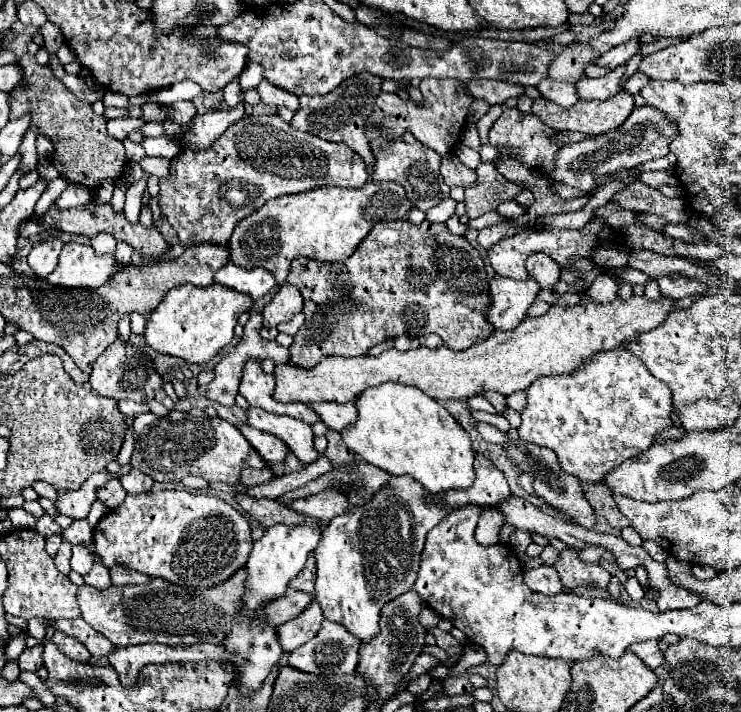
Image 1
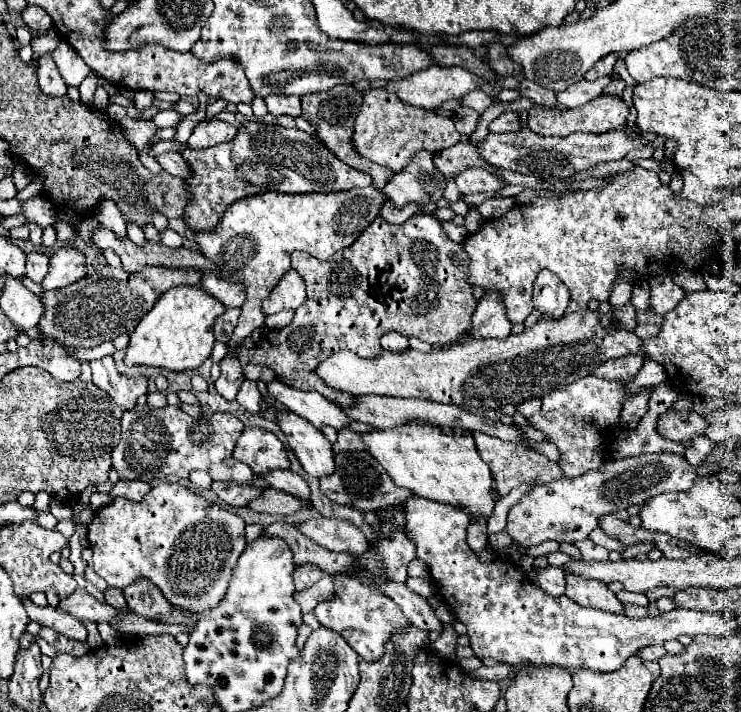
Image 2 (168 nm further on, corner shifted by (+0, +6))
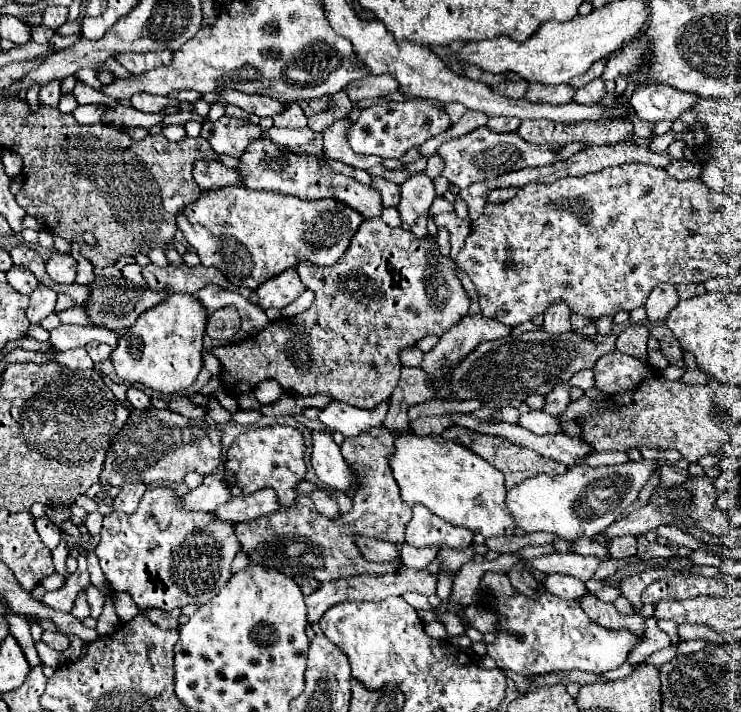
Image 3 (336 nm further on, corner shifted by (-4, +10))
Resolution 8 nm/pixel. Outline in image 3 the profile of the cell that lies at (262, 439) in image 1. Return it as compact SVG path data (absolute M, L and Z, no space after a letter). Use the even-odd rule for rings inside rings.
M288 425L248 429L246 433L238 435L226 451L224 467L228 473L236 475L238 487L242 487L244 493L254 493L258 489L272 487L280 499L280 505L290 507L298 497L298 493L294 493L294 487L304 479L306 473L302 435Z

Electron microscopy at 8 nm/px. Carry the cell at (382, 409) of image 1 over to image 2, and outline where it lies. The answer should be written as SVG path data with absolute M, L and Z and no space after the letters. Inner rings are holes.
M404 425L400 429L384 429L362 435L368 445L368 453L384 467L388 477L416 493L418 497L452 505L456 509L470 511L472 521L482 517L488 519L494 511L494 481L488 465L480 459L476 443L470 431L456 429L428 429L428 425ZM460 433L460 435L456 435Z

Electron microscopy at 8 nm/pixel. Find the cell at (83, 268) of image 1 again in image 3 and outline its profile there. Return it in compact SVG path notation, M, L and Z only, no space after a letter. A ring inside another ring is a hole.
M54 253L46 261L46 273L56 283L72 283L76 279L76 267L78 267L78 261L66 253Z

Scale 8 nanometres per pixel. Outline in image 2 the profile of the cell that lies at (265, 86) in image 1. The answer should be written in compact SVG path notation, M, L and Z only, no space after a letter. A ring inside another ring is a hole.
M280 95L280 97L266 97L264 101L272 115L292 115L292 117L300 115L300 97Z

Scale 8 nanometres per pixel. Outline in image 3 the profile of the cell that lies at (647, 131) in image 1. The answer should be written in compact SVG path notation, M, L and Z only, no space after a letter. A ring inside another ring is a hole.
M486 125L478 127L476 131L458 137L458 139L450 139L448 143L444 143L438 153L444 157L446 161L446 169L444 169L444 177L452 183L458 185L460 189L472 185L474 181L484 181L490 177L498 177L502 173L510 173L510 171L520 171L526 167L544 167L544 165L552 165L558 161L558 151L560 149L548 149L542 145L528 145L516 131L514 133L492 133Z

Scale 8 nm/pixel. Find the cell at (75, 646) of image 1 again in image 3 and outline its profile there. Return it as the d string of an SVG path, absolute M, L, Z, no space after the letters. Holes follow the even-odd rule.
M44 631L44 633L42 633L42 641L44 641L48 647L56 649L56 651L64 651L64 649L70 647L70 639L68 639L66 635L58 633L58 631Z

